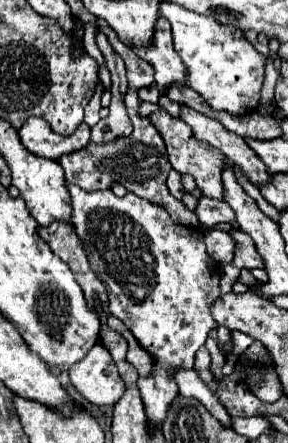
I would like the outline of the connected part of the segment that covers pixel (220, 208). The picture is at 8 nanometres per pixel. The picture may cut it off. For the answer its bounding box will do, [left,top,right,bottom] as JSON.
[196,198,238,230]

